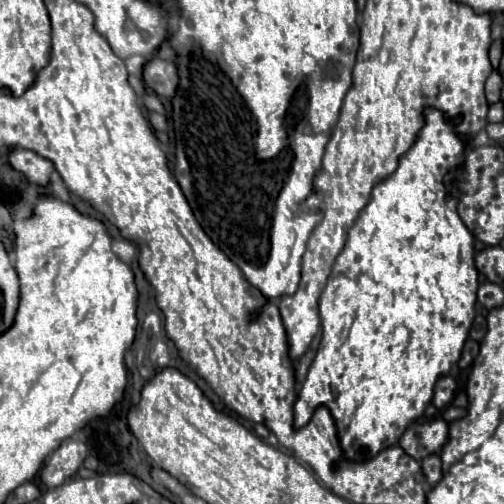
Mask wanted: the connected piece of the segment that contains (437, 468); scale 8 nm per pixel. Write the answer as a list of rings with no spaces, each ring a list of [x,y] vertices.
[[[430,455],[422,461],[422,471],[428,479],[428,483],[434,487],[442,479],[442,461],[438,455]]]

